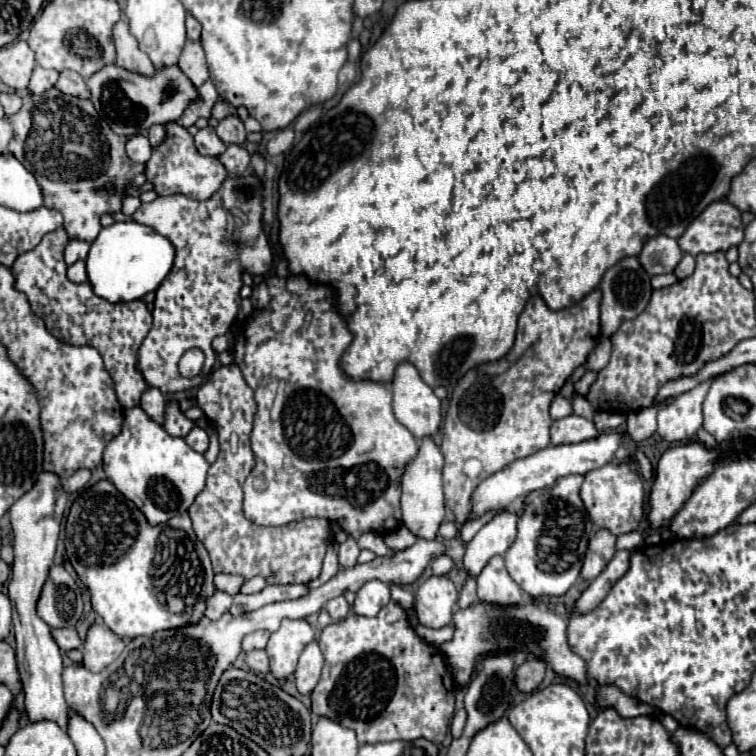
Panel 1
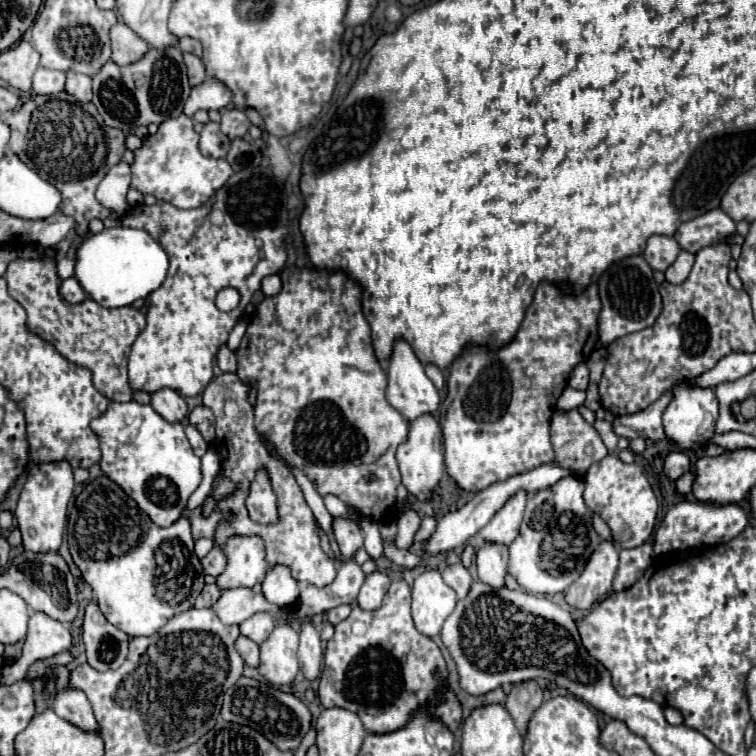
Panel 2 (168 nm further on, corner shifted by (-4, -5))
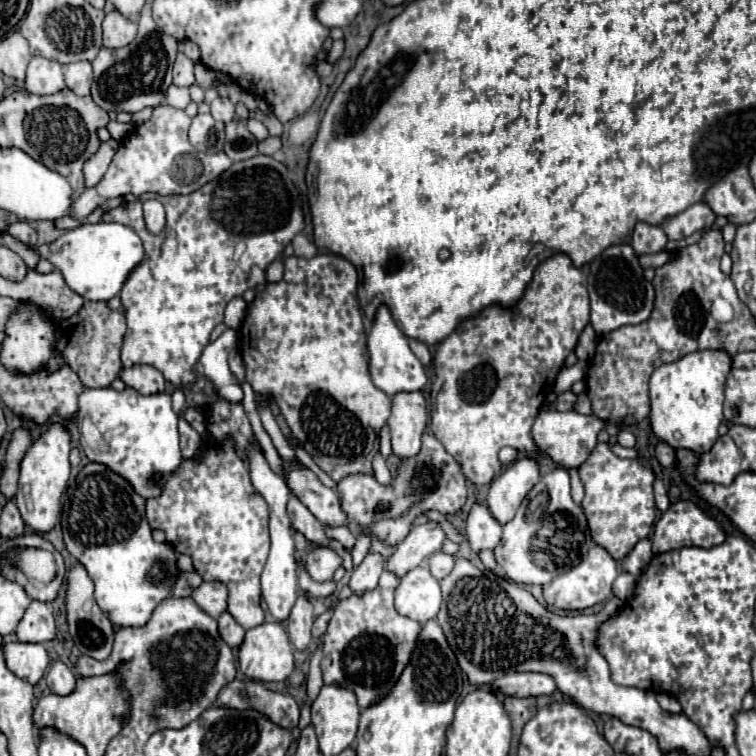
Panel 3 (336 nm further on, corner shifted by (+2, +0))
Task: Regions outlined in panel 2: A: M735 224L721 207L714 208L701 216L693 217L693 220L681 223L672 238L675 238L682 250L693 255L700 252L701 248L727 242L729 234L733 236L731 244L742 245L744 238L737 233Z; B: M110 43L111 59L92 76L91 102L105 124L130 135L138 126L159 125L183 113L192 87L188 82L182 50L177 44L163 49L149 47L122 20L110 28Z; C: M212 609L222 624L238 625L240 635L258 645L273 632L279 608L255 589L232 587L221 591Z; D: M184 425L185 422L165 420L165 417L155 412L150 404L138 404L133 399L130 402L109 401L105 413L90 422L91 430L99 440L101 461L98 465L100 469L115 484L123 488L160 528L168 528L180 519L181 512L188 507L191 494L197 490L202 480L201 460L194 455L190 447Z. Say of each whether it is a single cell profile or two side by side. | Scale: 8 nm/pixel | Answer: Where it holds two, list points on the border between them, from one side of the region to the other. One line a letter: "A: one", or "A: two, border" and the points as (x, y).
A: one
B: two, border (150, 47), (138, 59), (124, 65), (117, 64), (111, 58)
C: two, border (274, 614), (270, 611), (256, 611), (248, 615), (238, 625)
D: one

